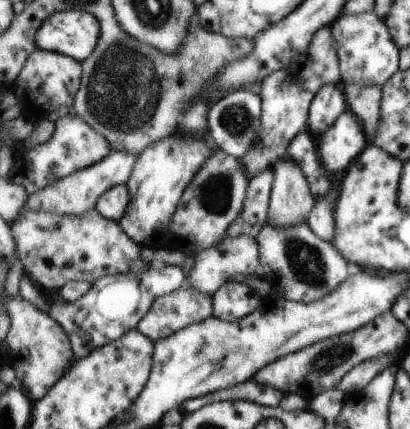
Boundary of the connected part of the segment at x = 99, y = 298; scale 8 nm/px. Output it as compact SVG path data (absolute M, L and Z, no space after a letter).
M152 263L152 268L146 268L144 272L130 272L130 274L116 274L107 275L106 277L100 278L96 283L91 284L90 290L75 302L60 302L60 300L52 300L48 298L47 292L38 290L34 286L34 278L25 273L20 280L20 294L21 297L32 302L38 310L44 310L46 314L50 314L53 320L56 320L58 324L65 329L66 336L70 338L70 344L72 344L74 352L74 365L78 364L82 358L90 356L94 350L102 348L120 340L120 338L126 336L128 332L139 328L140 322L144 319L144 316L152 310L154 302L165 296L166 294L172 294L176 292L186 284L187 277L182 271L183 269L176 265L159 265Z

